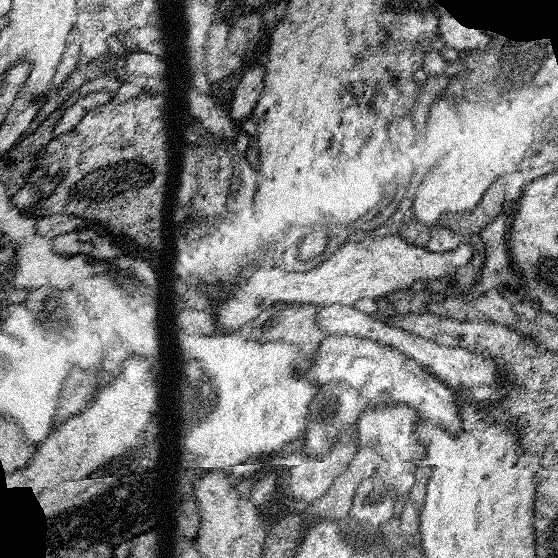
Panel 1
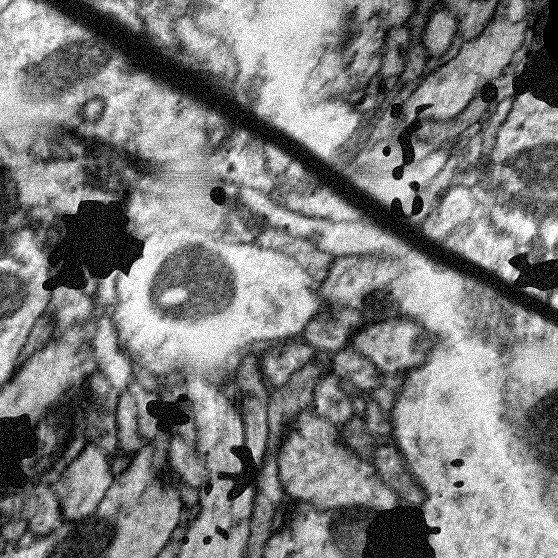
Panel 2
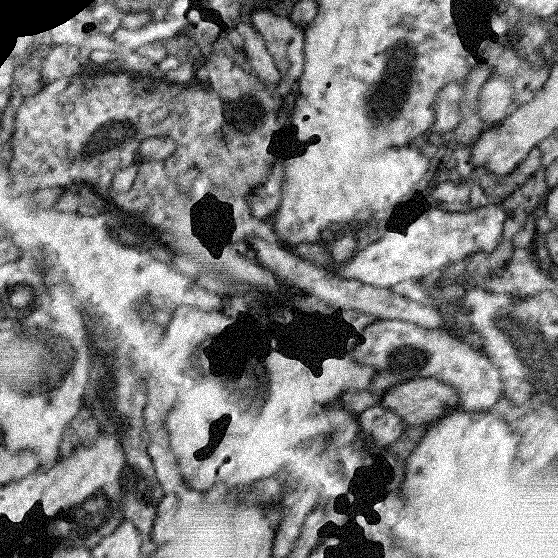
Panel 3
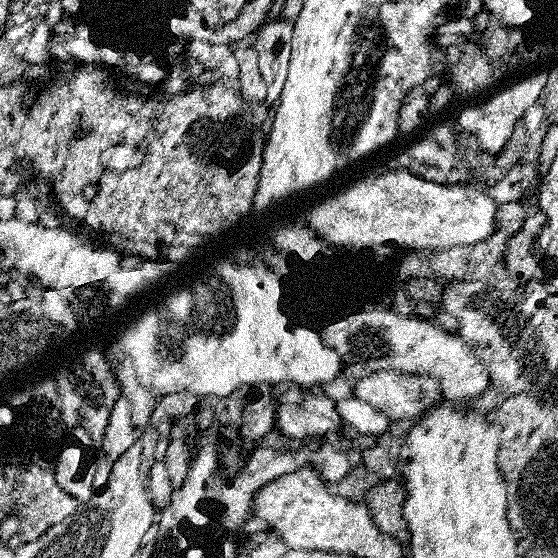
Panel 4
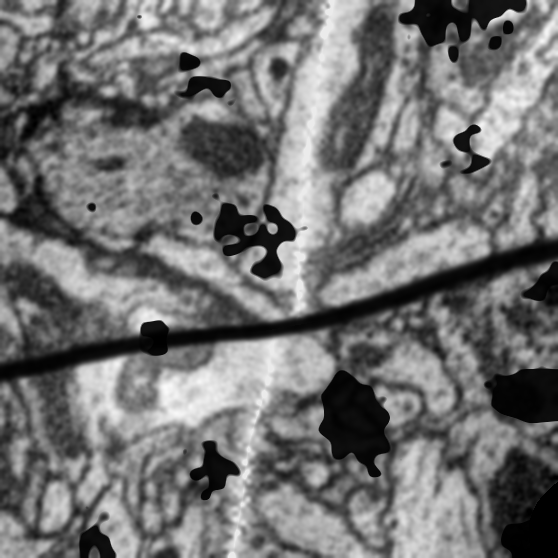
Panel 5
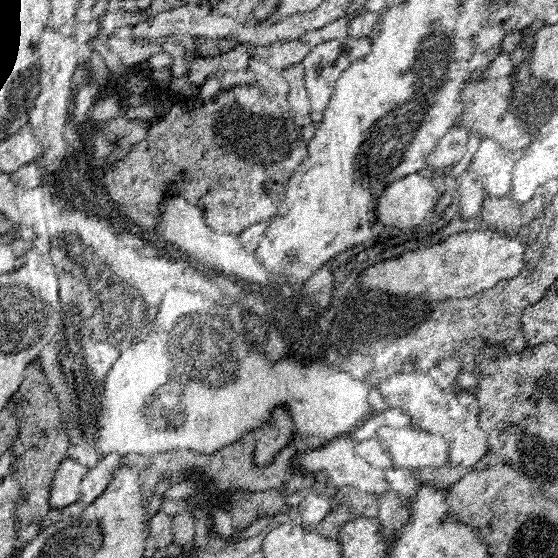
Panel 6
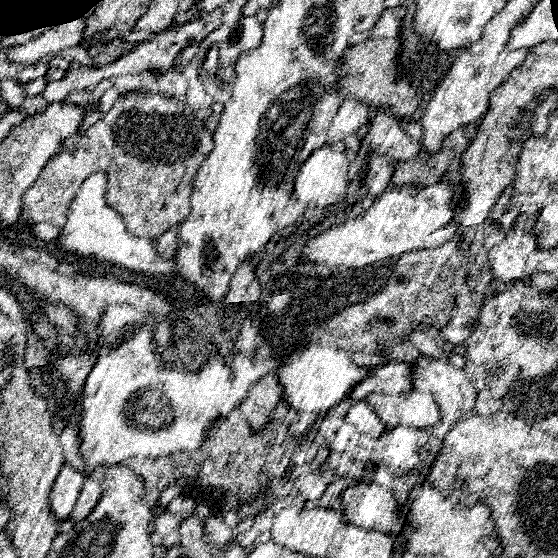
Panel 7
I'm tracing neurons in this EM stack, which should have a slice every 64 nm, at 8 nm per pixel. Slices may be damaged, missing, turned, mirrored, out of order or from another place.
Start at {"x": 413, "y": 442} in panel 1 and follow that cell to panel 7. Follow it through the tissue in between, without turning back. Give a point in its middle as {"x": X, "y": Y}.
{"x": 419, "y": 411}

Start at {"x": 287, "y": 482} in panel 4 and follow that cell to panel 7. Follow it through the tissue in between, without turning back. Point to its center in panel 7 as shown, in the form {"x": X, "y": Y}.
{"x": 323, "y": 533}

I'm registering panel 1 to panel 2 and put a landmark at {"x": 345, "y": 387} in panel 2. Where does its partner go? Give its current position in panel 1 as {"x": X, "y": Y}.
{"x": 387, "y": 491}

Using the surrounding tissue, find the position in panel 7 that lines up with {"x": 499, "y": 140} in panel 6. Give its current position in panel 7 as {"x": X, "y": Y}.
{"x": 399, "y": 99}

